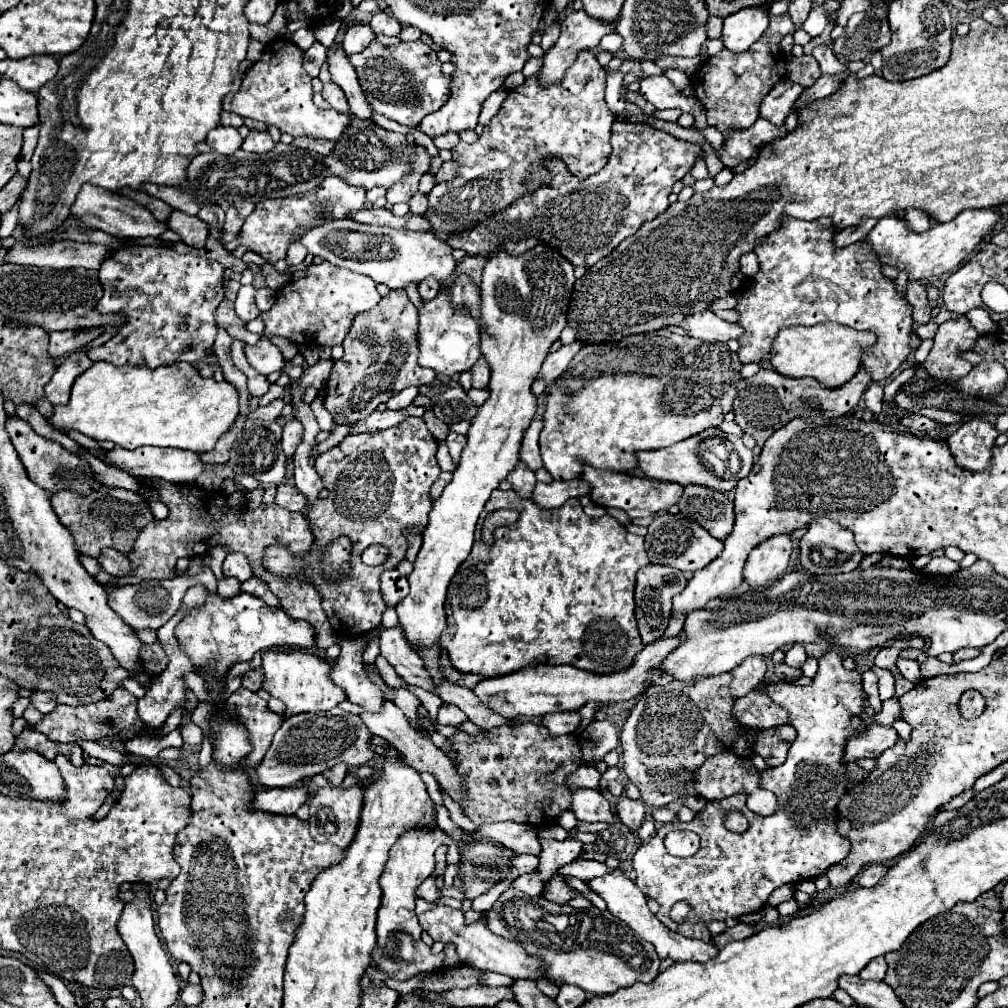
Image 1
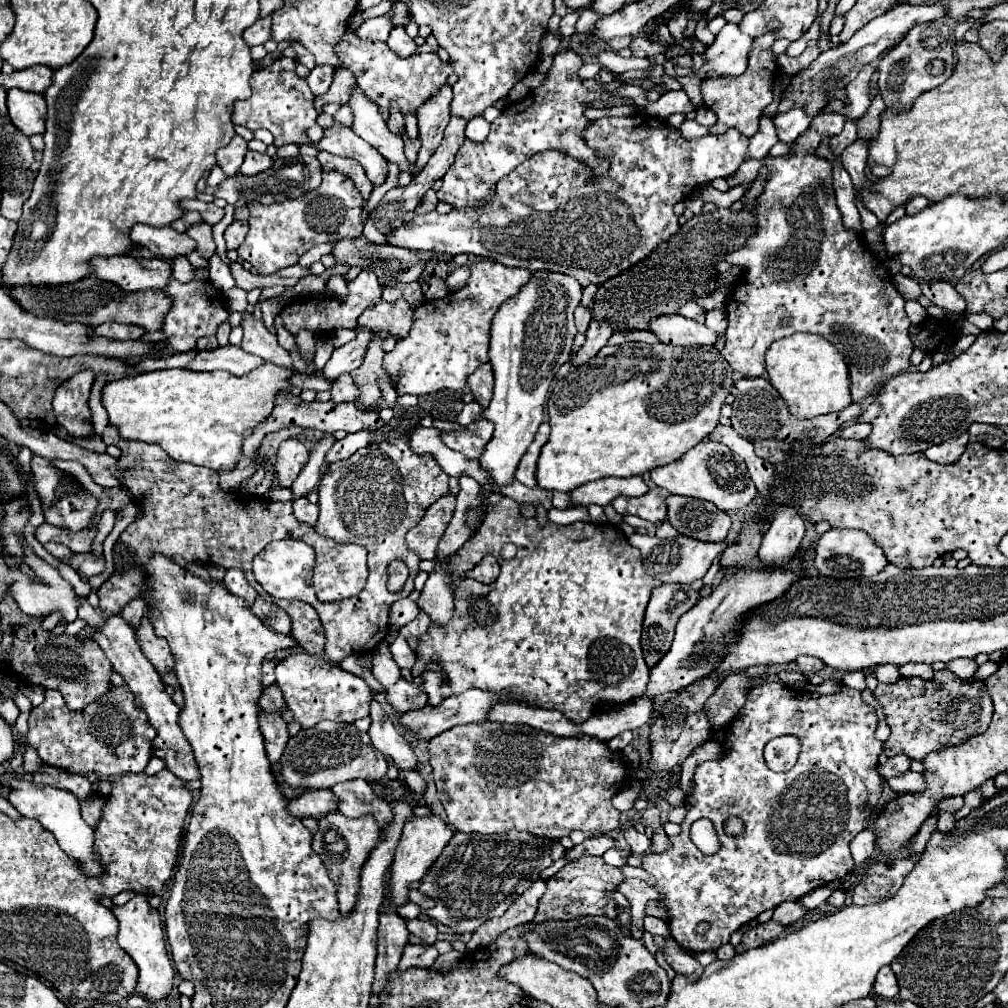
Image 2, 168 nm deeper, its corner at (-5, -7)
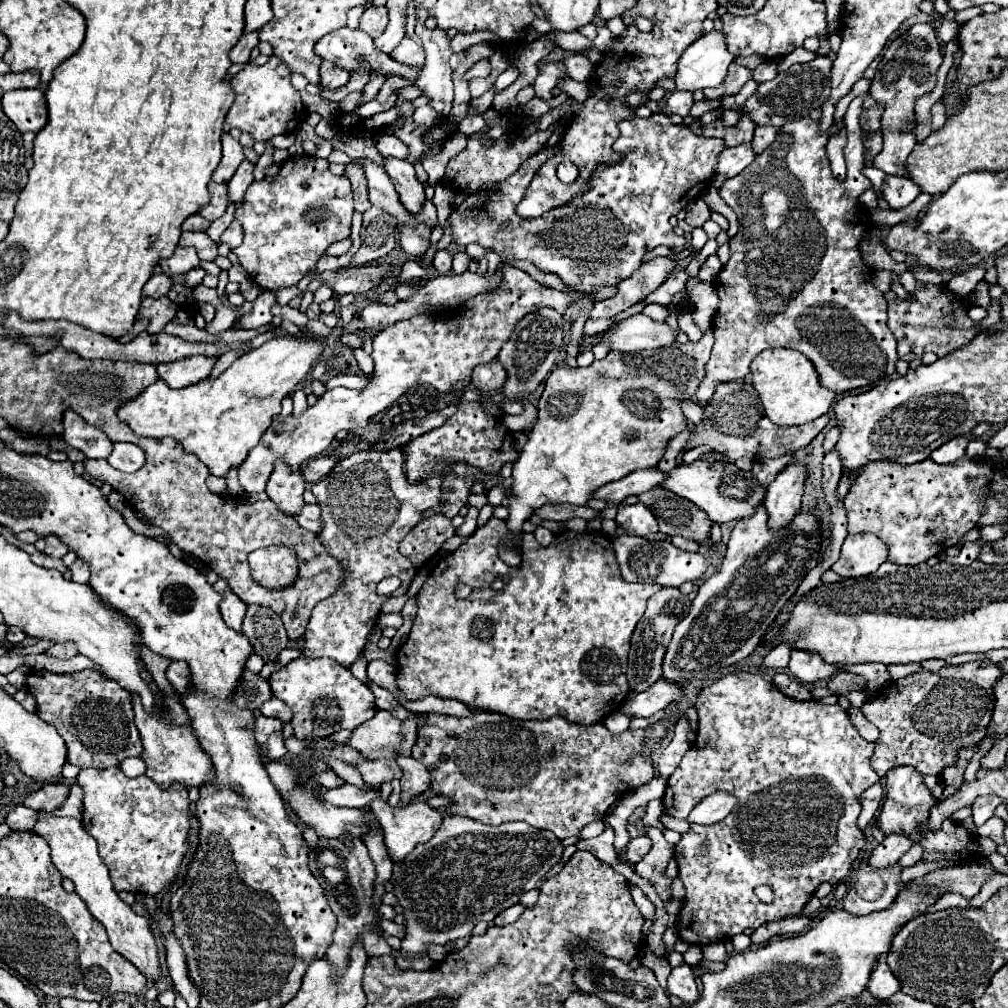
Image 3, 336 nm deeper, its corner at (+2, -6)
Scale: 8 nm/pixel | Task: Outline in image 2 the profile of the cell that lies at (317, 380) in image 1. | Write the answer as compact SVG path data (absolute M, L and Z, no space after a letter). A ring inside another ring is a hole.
M359 326L355 328L355 332L357 332L357 338L353 342L333 350L333 356L329 358L329 362L325 364L325 368L321 372L325 380L335 382L341 374L347 374L347 372L361 366L365 348L367 348L369 340L373 338L373 334L369 330L365 330L365 328L359 328Z

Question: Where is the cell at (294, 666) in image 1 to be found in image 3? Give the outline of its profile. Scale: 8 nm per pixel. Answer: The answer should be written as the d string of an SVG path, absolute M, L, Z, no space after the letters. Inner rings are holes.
M300 657L280 671L270 675L270 687L278 699L282 699L294 713L292 727L298 739L328 737L340 729L356 729L364 721L376 715L372 691L358 681L348 669L328 657Z

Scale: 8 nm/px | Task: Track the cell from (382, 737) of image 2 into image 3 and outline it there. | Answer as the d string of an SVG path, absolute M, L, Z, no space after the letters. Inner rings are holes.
M398 757L396 761L404 771L404 775L400 779L400 783L402 783L400 805L406 805L406 803L410 803L410 799L414 799L416 795L430 789L430 775L422 763L416 763L414 757Z

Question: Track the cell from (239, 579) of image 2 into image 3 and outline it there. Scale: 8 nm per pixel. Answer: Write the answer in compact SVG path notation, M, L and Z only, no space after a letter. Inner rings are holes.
M218 579L214 583L214 589L220 591L220 595L222 595L220 613L222 613L224 623L228 627L234 627L234 631L240 631L242 619L244 619L244 613L246 613L246 605L230 591L230 587L228 587L228 583L224 579Z

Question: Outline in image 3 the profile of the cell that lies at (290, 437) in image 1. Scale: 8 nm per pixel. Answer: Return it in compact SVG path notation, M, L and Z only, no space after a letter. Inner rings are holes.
M276 461L274 471L266 485L266 493L268 499L276 503L280 513L288 517L296 517L296 513L300 513L300 507L304 507L304 499L302 499L304 489L306 483L302 479L302 473L292 471L284 461Z

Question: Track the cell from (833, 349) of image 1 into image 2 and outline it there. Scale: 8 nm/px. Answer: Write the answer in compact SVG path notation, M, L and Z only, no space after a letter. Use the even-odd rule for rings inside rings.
M793 334L777 340L769 346L765 362L769 382L777 388L791 414L795 414L797 418L813 418L819 414L837 412L851 404L851 376L847 360L835 348L835 344L827 342L827 338L823 336Z

